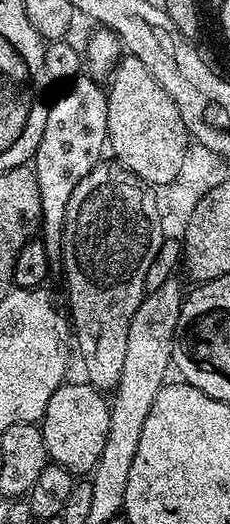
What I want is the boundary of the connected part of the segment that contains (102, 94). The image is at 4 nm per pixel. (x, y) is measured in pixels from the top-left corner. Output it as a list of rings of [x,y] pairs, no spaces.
[[[80,76],[67,87],[69,89],[64,94],[60,95],[57,100],[55,98],[48,110],[48,122],[40,138],[40,146],[34,151],[32,167],[40,186],[40,210],[42,211],[40,236],[51,258],[58,258],[62,255],[62,231],[64,230],[64,218],[68,214],[68,202],[72,199],[72,190],[80,186],[80,178],[87,176],[99,164],[103,159],[102,151],[107,151],[108,148],[107,91],[99,86],[101,85],[94,78]]]

